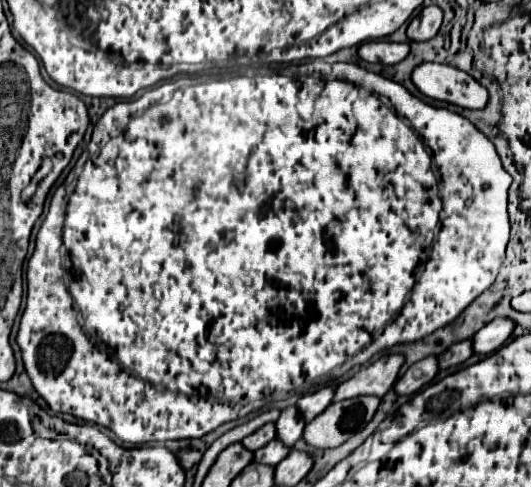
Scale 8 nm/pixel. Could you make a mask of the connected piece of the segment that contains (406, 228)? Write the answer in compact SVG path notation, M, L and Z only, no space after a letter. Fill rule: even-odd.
M237 53L228 60L215 61L215 64L224 64L224 74L220 73L216 79L213 75L180 77L175 81L173 80L173 83L164 83L161 87L157 87L157 89L147 91L143 97L139 97L135 101L118 102L109 108L101 116L93 129L92 136L95 137L93 137L93 143L89 145L89 149L95 151L95 153L91 153L90 155L89 151L86 150L89 156L85 157L83 155L83 157L80 157L73 168L73 171L76 171L76 169L83 169L83 171L79 171L75 191L71 193L69 203L67 203L67 211L65 211L65 199L63 199L65 197L65 189L59 187L53 193L49 213L47 213L47 217L45 217L45 221L43 221L39 233L37 233L37 245L35 245L35 251L33 251L33 255L29 259L29 265L27 265L27 287L29 287L27 289L27 307L25 307L23 317L21 317L21 325L19 325L19 333L17 333L17 345L21 349L23 367L25 367L27 375L29 375L35 391L47 401L47 405L49 405L51 411L55 411L55 413L69 413L69 415L73 415L77 419L97 423L99 427L105 427L105 429L113 431L121 441L125 441L125 443L133 446L142 446L153 441L203 437L203 435L207 435L209 431L217 429L219 425L223 425L227 421L247 417L251 411L259 411L259 409L271 405L273 401L289 399L289 395L293 395L293 391L311 391L311 385L313 387L327 385L333 379L337 379L343 373L347 373L349 369L353 369L355 365L363 365L365 361L369 361L375 353L379 353L383 349L389 349L389 347L401 345L401 343L413 343L413 341L423 339L425 335L431 335L433 331L437 331L437 329L445 327L447 323L455 321L483 291L487 291L495 283L497 273L501 269L501 263L505 259L505 247L509 243L507 191L509 191L509 185L511 185L513 179L503 169L495 145L471 121L467 121L463 115L455 113L455 111L449 111L445 107L433 107L433 105L425 103L423 99L411 95L399 83L395 83L391 79L385 79L385 77L381 77L377 73L365 71L365 69L361 69L357 65L351 65L351 63L335 63L335 65L329 65L325 69L323 67L315 69L313 63L293 65L293 67L283 67L283 69L273 69L269 66L254 69L254 67L248 66L246 63L247 56L248 54ZM427 145L433 149L435 164L439 165L441 176L438 183L437 177L435 177L435 173L431 169L431 151L427 149ZM439 222L440 231L437 234L439 235L439 239L437 239L437 243L433 245L433 251L431 251L431 243L435 241L435 233L437 233ZM61 243L65 245L65 255L63 257L59 253Z

